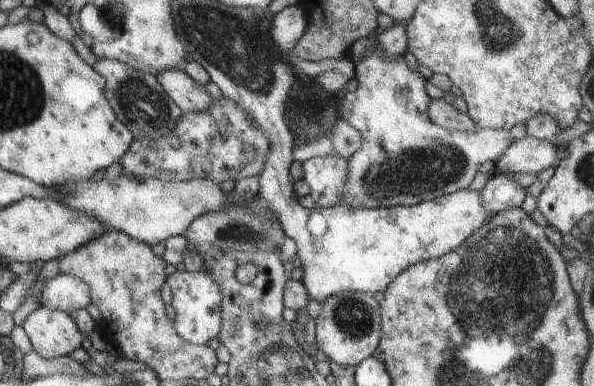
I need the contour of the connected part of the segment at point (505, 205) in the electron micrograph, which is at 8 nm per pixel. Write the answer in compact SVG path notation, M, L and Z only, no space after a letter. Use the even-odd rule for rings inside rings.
M496 171L480 192L482 204L492 214L521 207L526 196L526 190L510 174Z

